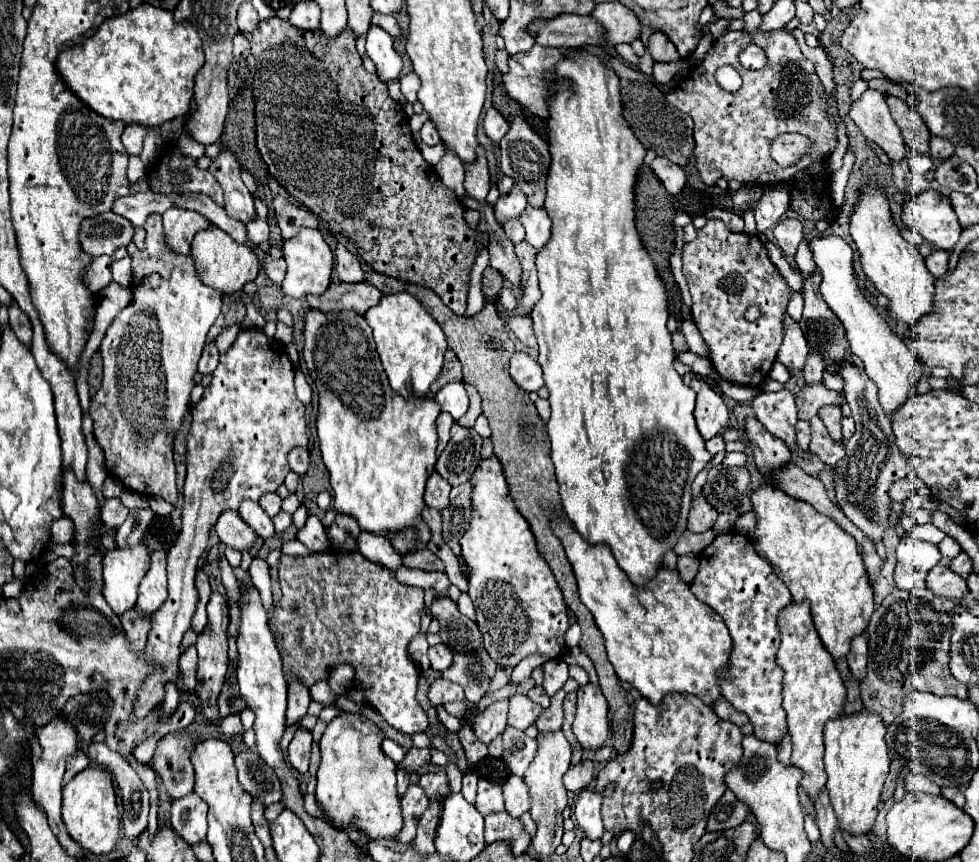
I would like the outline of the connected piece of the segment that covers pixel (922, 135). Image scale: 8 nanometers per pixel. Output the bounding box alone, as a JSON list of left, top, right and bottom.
[886,96,930,154]

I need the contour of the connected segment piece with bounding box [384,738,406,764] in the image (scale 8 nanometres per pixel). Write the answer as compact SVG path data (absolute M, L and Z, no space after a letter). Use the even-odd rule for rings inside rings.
M384 738L384 752L398 764L402 758L404 758L404 750L394 742L394 740L390 740L390 738Z

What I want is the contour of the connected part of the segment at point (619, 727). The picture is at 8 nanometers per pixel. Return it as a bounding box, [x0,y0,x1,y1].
[362,266,634,754]

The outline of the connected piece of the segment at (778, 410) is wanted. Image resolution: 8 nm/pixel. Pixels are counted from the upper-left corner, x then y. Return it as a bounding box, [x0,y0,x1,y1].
[752,390,812,460]

